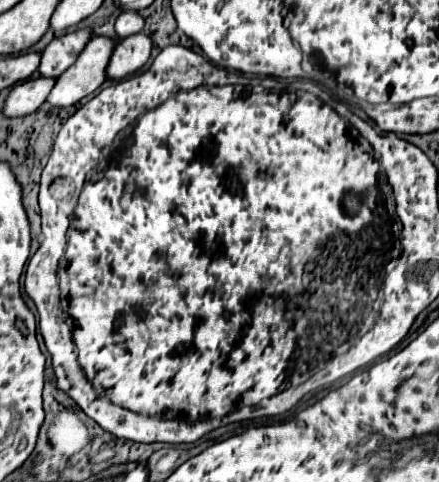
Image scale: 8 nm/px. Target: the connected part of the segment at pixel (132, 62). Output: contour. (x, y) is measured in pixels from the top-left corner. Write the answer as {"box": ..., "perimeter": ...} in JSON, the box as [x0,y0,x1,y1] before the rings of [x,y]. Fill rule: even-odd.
{"box":[107,33,151,79],"perimeter":[[[143,33],[121,39],[107,65],[107,79],[121,79],[141,69],[151,53],[151,39]]]}

